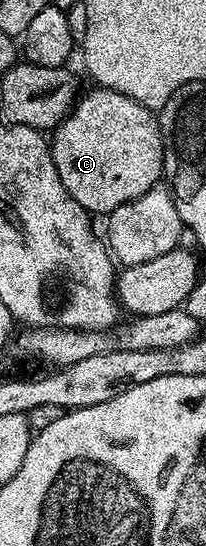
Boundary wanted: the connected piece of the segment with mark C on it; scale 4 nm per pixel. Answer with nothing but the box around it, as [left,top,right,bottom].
[49,90,164,217]

